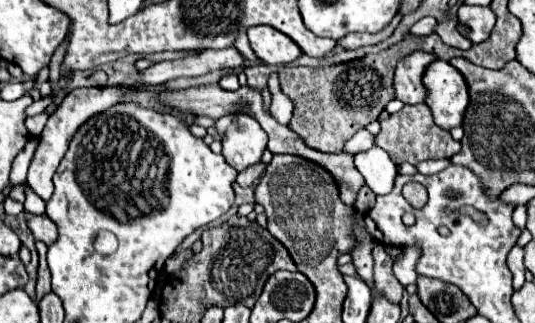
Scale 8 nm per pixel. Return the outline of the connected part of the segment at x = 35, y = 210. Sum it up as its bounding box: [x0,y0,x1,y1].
[24,184,46,215]

